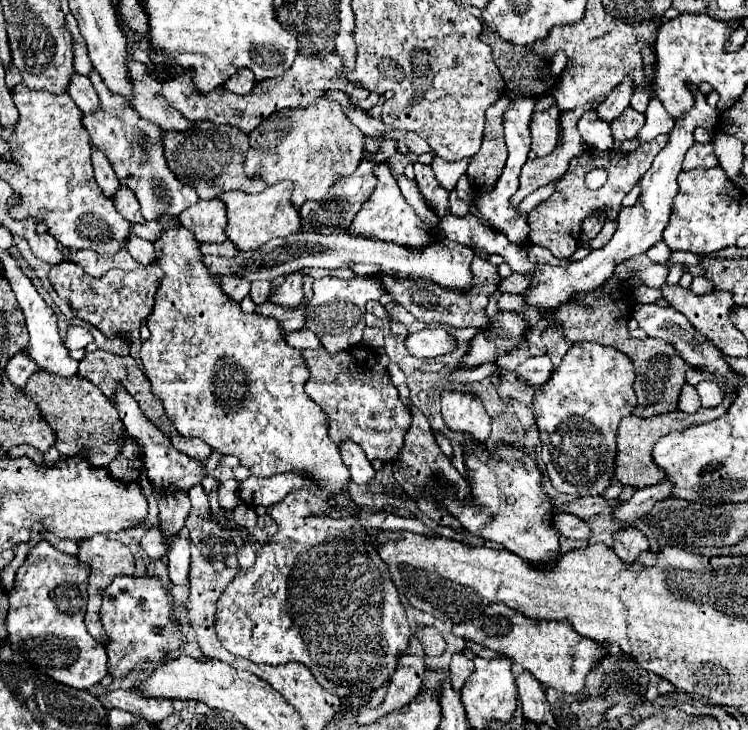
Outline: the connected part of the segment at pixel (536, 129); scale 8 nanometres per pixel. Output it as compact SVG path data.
M548 108L546 112L534 112L530 122L532 152L536 156L548 156L558 146L558 114L560 108Z

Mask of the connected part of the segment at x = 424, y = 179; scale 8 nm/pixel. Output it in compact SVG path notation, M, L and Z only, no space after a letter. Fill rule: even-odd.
M414 164L414 174L416 174L416 182L418 188L422 192L422 196L436 208L436 214L442 218L450 212L448 208L448 192L436 182L436 176L432 172L432 168L428 164Z

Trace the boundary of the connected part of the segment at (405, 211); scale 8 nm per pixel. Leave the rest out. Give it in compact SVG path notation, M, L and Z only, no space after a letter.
M384 162L378 164L374 168L374 176L378 178L378 184L376 184L372 196L362 206L362 212L358 212L358 216L354 218L354 224L348 228L350 234L366 236L366 238L372 238L372 240L390 240L394 244L406 244L406 246L412 246L412 248L422 248L422 246L428 246L432 242L445 238L442 230L437 228L432 232L428 232L428 226L424 226L418 220L414 208L410 204L406 204L406 200L404 200L400 188L398 188L388 164L384 164Z

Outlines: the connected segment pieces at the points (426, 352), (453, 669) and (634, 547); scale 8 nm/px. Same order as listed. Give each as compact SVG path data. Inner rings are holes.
M426 328L422 332L408 334L406 338L406 350L414 358L436 358L448 354L454 348L456 348L454 338L442 328Z
M458 652L452 656L450 660L450 678L454 684L454 690L460 690L462 684L466 682L466 678L474 672L474 662L472 658L464 656L464 652Z
M630 526L630 528L622 530L622 532L614 532L614 552L616 552L618 558L626 560L628 564L636 562L640 552L644 552L648 548L650 546L648 546L646 536L634 526Z

